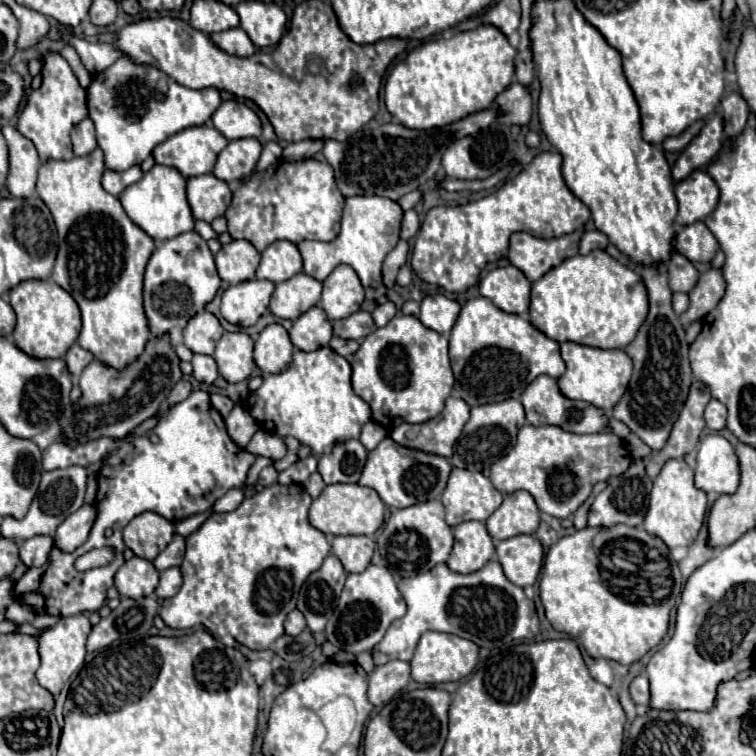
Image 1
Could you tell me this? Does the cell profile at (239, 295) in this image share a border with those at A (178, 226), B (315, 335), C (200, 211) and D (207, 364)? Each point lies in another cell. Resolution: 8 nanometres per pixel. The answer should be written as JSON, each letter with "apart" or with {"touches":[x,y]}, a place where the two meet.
{"A":"apart","B":"apart","C":"apart","D":"apart"}

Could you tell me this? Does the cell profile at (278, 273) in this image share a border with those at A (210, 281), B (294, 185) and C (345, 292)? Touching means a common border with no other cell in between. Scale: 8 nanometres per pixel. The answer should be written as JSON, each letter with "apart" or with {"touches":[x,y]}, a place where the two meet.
{"A":"apart","B":{"touches":[279,239]},"C":"apart"}

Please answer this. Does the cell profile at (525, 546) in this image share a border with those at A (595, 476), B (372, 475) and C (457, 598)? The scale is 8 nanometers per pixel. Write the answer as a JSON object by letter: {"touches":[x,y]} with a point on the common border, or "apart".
{"A":"apart","B":"apart","C":{"touches":[507,577]}}

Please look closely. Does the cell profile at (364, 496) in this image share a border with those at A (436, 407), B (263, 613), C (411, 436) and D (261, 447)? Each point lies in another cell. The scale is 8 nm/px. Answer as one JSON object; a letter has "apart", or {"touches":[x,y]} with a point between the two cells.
{"A":"apart","B":{"touches":[313,525]},"C":"apart","D":"apart"}

